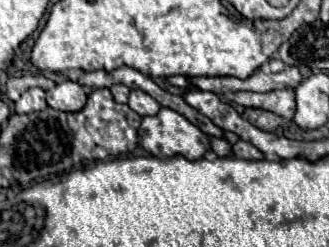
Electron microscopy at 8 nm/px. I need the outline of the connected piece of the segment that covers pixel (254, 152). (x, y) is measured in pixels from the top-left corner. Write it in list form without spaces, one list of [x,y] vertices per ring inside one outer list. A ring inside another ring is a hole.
[[[243,140],[233,144],[233,154],[243,160],[263,160],[265,158],[261,150],[257,150],[255,146],[251,146],[249,142],[243,142]]]

